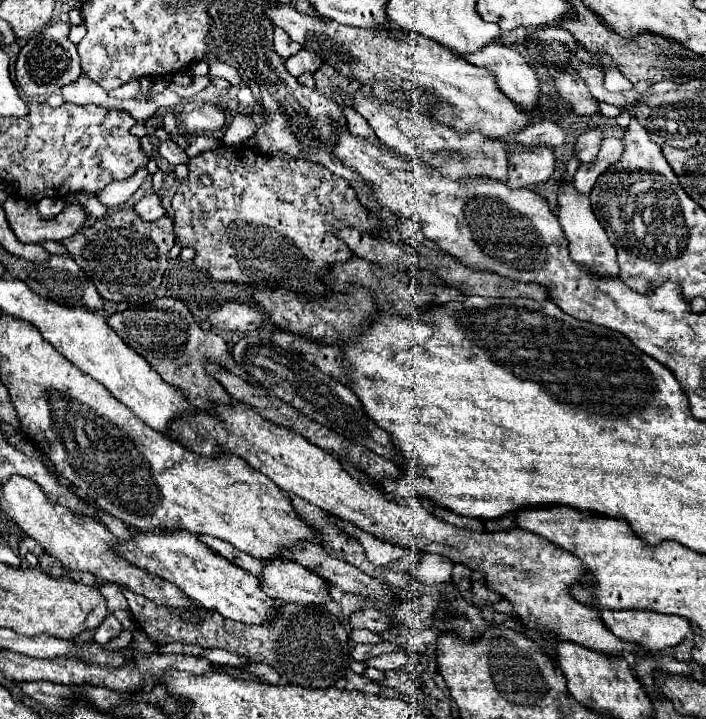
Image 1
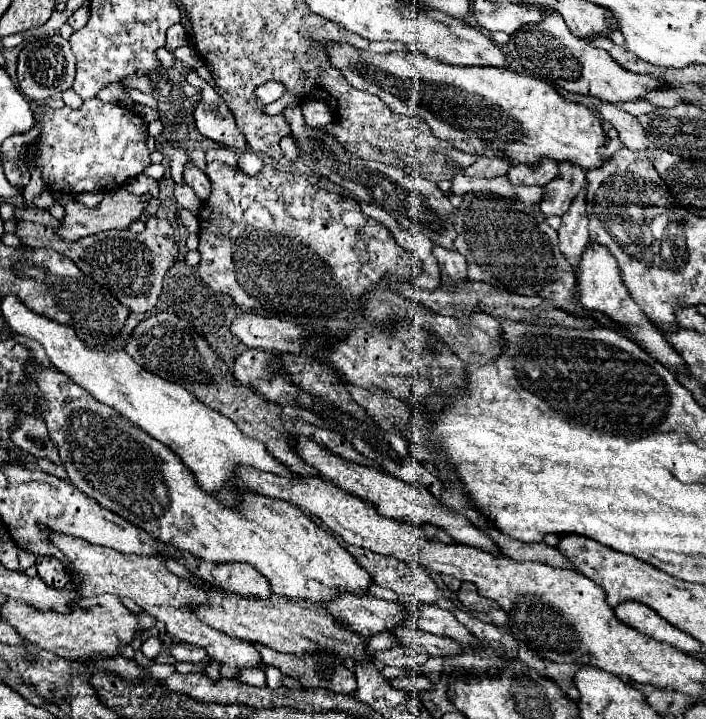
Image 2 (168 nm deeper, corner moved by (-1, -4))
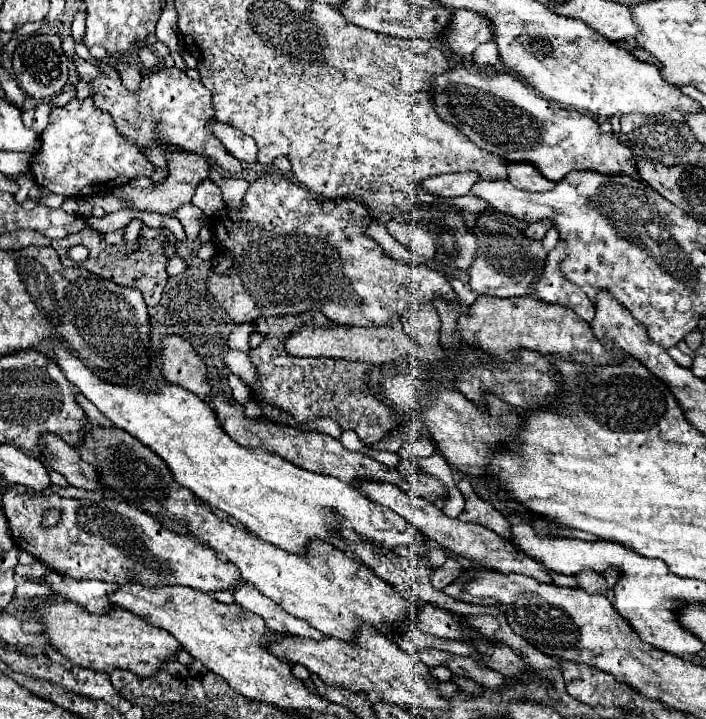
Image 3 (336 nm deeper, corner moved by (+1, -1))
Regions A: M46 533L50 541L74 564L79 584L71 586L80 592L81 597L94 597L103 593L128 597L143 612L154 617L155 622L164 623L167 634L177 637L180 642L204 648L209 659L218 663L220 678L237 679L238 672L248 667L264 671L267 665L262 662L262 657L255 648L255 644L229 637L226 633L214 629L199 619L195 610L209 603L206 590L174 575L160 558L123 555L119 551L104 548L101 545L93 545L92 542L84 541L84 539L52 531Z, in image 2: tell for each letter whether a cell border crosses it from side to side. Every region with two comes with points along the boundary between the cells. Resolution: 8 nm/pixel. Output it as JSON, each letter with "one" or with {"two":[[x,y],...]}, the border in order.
{"A":"one"}

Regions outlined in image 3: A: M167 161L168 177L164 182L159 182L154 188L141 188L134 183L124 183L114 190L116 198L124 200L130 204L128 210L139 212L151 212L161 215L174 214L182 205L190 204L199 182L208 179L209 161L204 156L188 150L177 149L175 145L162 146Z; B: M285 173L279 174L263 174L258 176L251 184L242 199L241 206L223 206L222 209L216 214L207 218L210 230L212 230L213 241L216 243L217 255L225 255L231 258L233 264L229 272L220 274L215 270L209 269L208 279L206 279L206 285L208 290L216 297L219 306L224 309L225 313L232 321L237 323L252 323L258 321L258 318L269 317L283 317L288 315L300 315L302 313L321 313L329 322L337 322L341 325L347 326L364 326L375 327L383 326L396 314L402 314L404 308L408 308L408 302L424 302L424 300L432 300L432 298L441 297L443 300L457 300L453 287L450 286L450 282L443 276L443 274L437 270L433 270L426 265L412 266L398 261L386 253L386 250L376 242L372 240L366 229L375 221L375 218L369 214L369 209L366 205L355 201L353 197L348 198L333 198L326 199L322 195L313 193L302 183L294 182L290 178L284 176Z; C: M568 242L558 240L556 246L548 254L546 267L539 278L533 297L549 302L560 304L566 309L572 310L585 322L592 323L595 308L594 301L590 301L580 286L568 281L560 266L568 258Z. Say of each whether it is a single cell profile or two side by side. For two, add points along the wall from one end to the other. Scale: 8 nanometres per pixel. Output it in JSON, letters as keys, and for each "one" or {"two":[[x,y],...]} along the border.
{"A":"one","B":"one","C":"one"}

